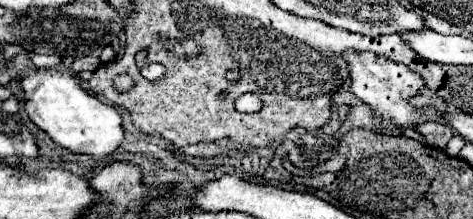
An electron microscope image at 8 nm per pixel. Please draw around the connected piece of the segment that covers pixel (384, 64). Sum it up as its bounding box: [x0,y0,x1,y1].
[348,53,426,129]

